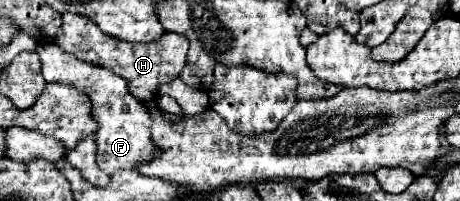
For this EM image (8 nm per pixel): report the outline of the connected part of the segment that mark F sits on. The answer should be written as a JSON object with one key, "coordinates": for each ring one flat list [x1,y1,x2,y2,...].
{"coordinates":[[41,42,37,46,37,54,41,56,43,78,47,82,71,84,71,86,77,86,79,92,89,96,91,116,99,124,99,130,95,134,97,166,103,172,113,174,117,170,137,170,143,162,147,162,159,154,157,148,153,148,153,142,149,136,153,116,149,114,149,110,145,108,145,104,141,100,137,100,135,96,131,96,127,92,127,84,125,84,125,80,121,80,121,76,117,76,115,72,109,72,107,68,101,68,97,64,81,62,75,54,63,52,53,42]]}

